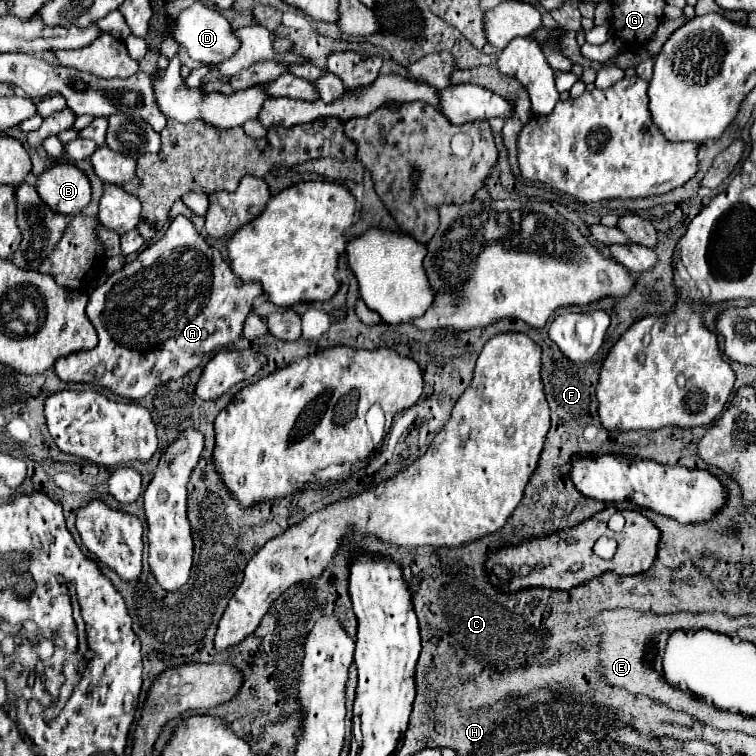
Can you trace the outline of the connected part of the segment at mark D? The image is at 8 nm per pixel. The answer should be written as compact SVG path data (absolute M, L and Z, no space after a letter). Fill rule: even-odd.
M194 2L178 18L174 18L170 36L176 40L176 44L180 48L184 48L188 52L188 56L192 60L198 60L204 64L218 64L222 60L230 58L238 50L238 40L230 28L230 24L226 22L226 18L218 10L206 8L206 4L200 4L200 2Z

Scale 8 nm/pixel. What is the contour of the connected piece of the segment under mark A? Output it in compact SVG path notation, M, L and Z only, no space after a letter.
M180 214L156 244L128 260L124 268L114 272L90 294L86 314L96 326L98 346L58 358L54 370L62 382L102 386L122 398L140 400L158 384L178 380L192 372L218 348L234 344L244 332L244 322L254 310L254 300L262 294L264 290L260 284L248 284L236 278L222 254L206 244L206 240L194 230L190 218Z

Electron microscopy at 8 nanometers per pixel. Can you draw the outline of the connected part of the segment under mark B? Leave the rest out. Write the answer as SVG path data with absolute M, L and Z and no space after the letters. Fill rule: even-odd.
M58 162L40 174L36 190L56 212L78 216L90 204L90 180L72 162Z

